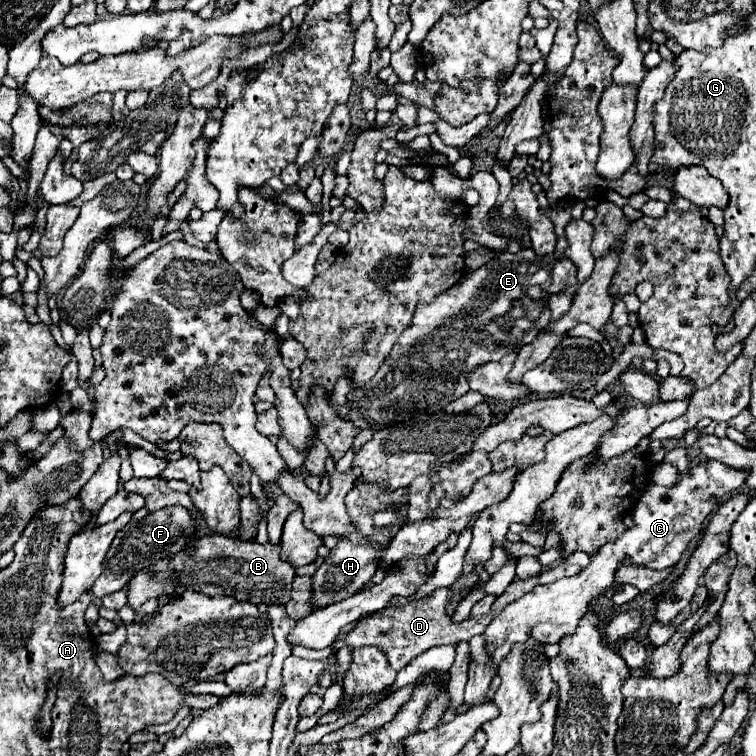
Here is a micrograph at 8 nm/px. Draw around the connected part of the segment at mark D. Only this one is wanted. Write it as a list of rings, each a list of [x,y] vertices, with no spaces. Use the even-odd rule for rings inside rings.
[[[574,553],[570,555],[568,559],[562,559],[562,563],[554,569],[544,569],[538,577],[532,577],[532,579],[516,579],[508,585],[508,589],[494,601],[492,609],[482,615],[482,617],[476,617],[476,619],[466,619],[462,623],[452,623],[448,613],[446,613],[446,607],[452,599],[452,589],[446,589],[446,587],[440,587],[436,589],[432,595],[428,597],[422,597],[422,599],[416,599],[416,601],[410,601],[406,605],[386,605],[384,609],[372,613],[372,615],[364,615],[360,621],[356,621],[354,629],[348,631],[348,633],[342,633],[330,647],[334,651],[342,649],[342,647],[364,647],[364,645],[374,645],[378,649],[384,649],[386,657],[388,657],[388,663],[392,665],[392,669],[400,671],[402,667],[406,667],[410,663],[410,659],[418,657],[420,653],[428,651],[430,647],[434,645],[446,645],[446,643],[454,643],[454,641],[468,641],[470,637],[474,635],[480,635],[484,631],[484,627],[512,601],[520,599],[522,595],[526,595],[528,591],[532,591],[536,587],[536,583],[550,583],[550,581],[556,581],[556,579],[562,579],[564,575],[576,575],[580,573],[582,567],[586,567],[586,561],[590,561],[590,555],[586,553]],[[396,651],[400,651],[400,655],[394,655]]]

